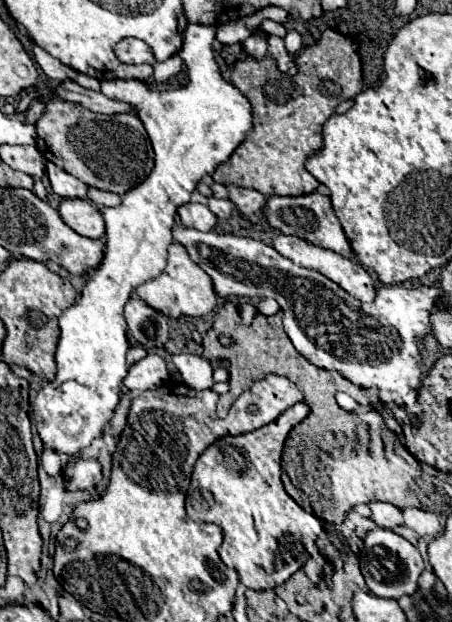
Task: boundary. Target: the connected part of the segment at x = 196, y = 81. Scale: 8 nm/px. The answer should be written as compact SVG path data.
M188 24L184 32L184 44L178 54L184 60L184 64L188 64L186 90L190 94L162 94L162 98L156 98L154 94L150 94L150 88L142 84L140 80L104 80L102 82L102 92L108 98L122 100L134 106L138 118L142 120L152 140L156 166L140 186L124 194L120 206L100 208L104 222L106 222L106 248L104 248L102 262L92 274L92 278L86 282L78 302L66 308L60 316L62 334L60 334L60 342L56 350L58 372L56 372L56 378L38 392L34 410L32 410L34 420L36 420L36 430L44 446L58 454L78 458L80 452L88 448L94 438L102 436L104 424L108 424L108 420L114 414L114 408L120 402L120 392L122 392L120 386L128 374L126 354L128 354L130 342L126 334L128 326L124 318L124 304L128 302L134 288L160 276L162 270L166 268L168 246L172 242L172 222L174 222L178 206L190 200L190 194L196 190L196 184L202 180L202 176L212 174L218 164L226 162L230 154L238 148L238 144L252 130L250 102L242 96L240 90L236 90L230 82L224 82L224 78L220 76L220 70L212 52L214 36L216 36L216 28L204 26L204 24Z

